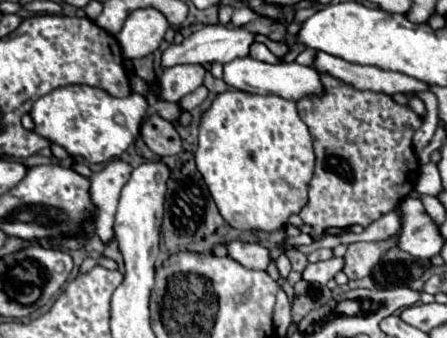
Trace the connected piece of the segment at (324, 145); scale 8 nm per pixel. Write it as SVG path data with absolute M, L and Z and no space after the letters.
M321 73L319 77L323 81L323 93L305 95L297 101L299 115L309 127L315 147L315 171L309 183L309 201L299 211L303 223L311 227L313 241L321 241L331 227L369 227L385 213L397 209L401 199L405 199L417 183L419 161L413 151L413 135L423 123L423 119L415 111L411 111L407 105L395 103L385 93L359 91L329 73Z

